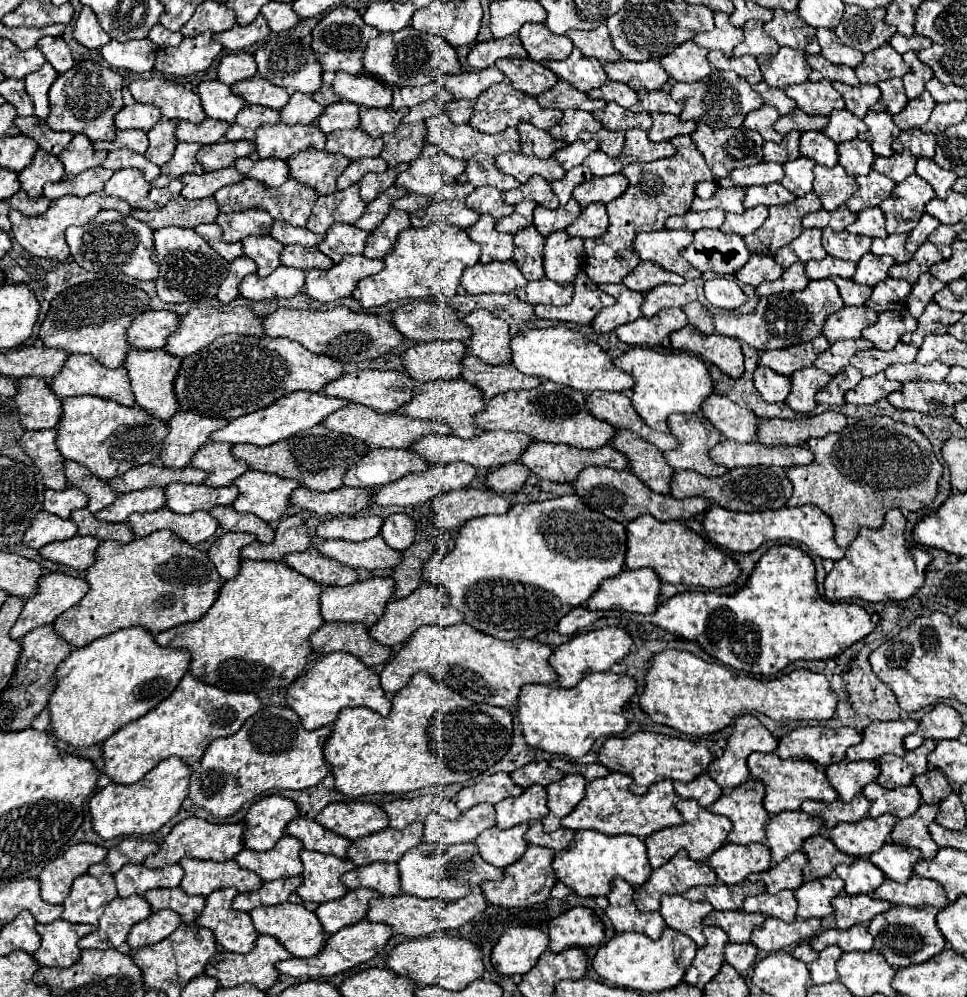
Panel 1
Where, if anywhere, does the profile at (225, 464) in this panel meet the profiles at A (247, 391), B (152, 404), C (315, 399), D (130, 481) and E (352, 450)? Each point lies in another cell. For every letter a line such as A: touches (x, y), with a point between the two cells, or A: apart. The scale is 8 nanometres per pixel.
A: apart
B: apart
C: touches (223, 441)
D: touches (201, 469)
E: touches (240, 458)

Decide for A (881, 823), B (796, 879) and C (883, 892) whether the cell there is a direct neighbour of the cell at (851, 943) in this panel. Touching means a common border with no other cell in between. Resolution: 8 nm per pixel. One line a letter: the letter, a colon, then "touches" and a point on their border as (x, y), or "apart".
A: apart
B: apart
C: apart

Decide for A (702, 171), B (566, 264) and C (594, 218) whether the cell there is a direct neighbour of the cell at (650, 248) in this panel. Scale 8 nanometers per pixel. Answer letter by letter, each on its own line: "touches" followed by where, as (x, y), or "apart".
A: touches (637, 235)
B: apart
C: apart

